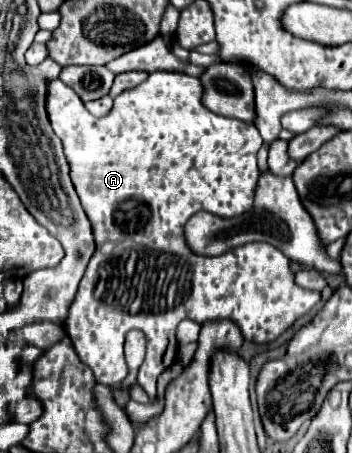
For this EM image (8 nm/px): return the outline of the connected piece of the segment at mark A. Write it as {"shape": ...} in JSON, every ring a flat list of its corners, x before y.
{"shape":[[152,72,142,84,116,96,112,110,104,118,94,118,74,92,66,94,66,88,60,80,48,86,46,110,54,132,70,132,70,176,76,182,82,208,92,222,96,254,80,281,64,328,80,360,92,368,96,382,114,386,128,376,124,336,132,328,142,330,148,338,146,360,138,370,138,384,148,396,156,396,158,376,176,360,176,328,182,320,194,318,198,324,230,320,238,324,244,340,264,344,276,340,316,308,320,292,300,288,294,282,290,260,272,244,248,242,220,256,198,256,188,248,184,224,196,212,204,210,228,218,252,208,258,182,256,154,264,144,252,124,222,118,202,104,200,78,184,72]]}

